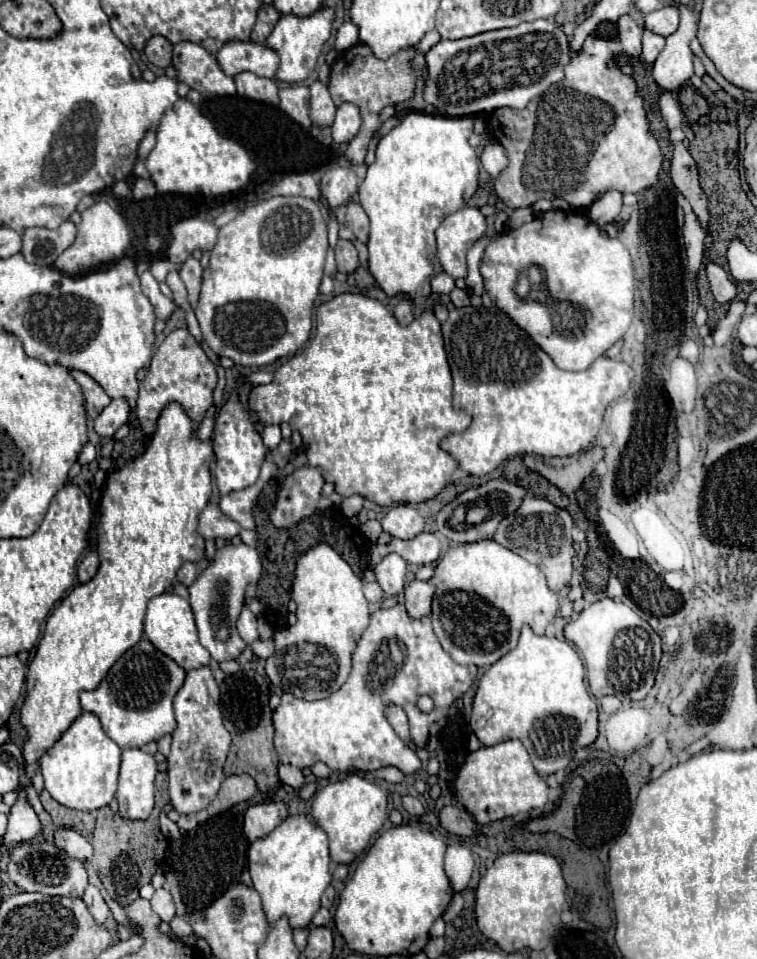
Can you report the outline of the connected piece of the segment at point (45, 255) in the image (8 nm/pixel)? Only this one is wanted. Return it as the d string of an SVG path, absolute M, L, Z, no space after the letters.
M71 220L63 222L55 230L47 228L27 228L23 230L23 248L21 254L27 262L39 266L53 266L55 258L73 244L75 240L75 224Z

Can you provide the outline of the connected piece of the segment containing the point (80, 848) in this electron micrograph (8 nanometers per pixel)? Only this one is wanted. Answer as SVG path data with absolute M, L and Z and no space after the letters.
M59 828L55 832L55 844L59 850L63 850L67 856L71 858L77 858L81 862L89 860L93 856L93 848L91 844L75 830L65 830L65 828Z

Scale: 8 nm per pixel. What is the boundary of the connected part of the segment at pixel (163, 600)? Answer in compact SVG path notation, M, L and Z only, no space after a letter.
M165 592L165 594L149 600L147 614L145 614L145 638L157 650L161 650L169 658L173 658L183 670L195 670L195 668L207 666L211 660L211 654L207 652L207 648L203 648L197 640L197 628L195 628L195 618L193 618L189 600L185 600L173 592Z

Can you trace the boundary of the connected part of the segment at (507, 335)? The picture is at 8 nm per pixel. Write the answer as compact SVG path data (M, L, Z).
M453 308L449 318L441 324L445 352L453 374L453 408L471 416L471 424L465 432L447 434L439 446L451 454L459 468L469 476L485 476L493 472L507 458L519 454L539 456L573 456L587 450L601 426L603 412L615 398L629 390L633 370L629 364L601 356L583 372L567 372L553 364L553 360L533 344L533 340L499 308Z

